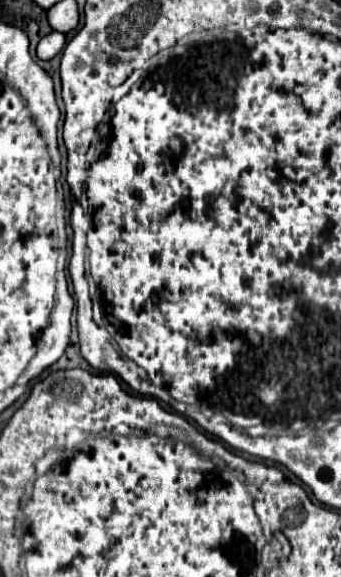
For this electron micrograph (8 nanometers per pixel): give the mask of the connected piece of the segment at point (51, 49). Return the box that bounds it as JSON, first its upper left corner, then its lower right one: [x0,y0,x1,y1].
[37,31,65,61]

